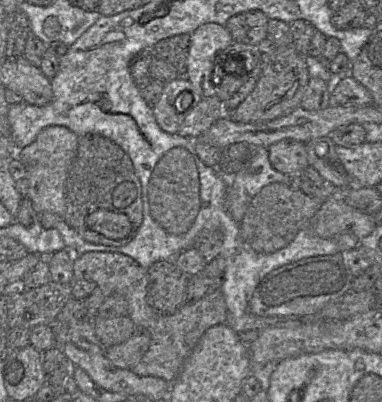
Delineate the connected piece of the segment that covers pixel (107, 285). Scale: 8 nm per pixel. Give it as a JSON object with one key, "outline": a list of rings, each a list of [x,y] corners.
{"outline":[[[86,252],[73,263],[74,280],[93,281],[106,293],[121,294],[128,303],[127,316],[135,323],[137,328],[144,328],[149,331],[151,341],[148,350],[141,360],[132,368],[140,376],[154,376],[172,383],[179,374],[186,358],[197,345],[204,332],[215,325],[225,324],[228,316],[228,309],[220,290],[191,303],[185,303],[175,313],[170,315],[160,314],[155,311],[147,301],[147,269],[142,268],[133,258],[115,252]]]}

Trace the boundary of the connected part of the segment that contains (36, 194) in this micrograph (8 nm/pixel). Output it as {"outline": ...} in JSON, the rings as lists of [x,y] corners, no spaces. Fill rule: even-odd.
{"outline":[[[48,126],[40,131],[35,140],[18,150],[16,155],[28,173],[28,198],[39,213],[50,212],[59,217],[65,215],[65,186],[69,167],[78,148],[79,137],[64,126]]]}

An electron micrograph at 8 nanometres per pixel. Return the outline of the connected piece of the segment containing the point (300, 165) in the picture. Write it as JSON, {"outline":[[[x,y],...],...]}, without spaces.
{"outline":[[[282,140],[267,148],[271,166],[278,172],[302,174],[308,166],[305,143],[295,140]]]}

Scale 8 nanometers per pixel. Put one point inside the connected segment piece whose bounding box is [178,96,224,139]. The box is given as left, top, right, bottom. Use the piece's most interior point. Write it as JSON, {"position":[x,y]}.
{"position":[209,109]}

